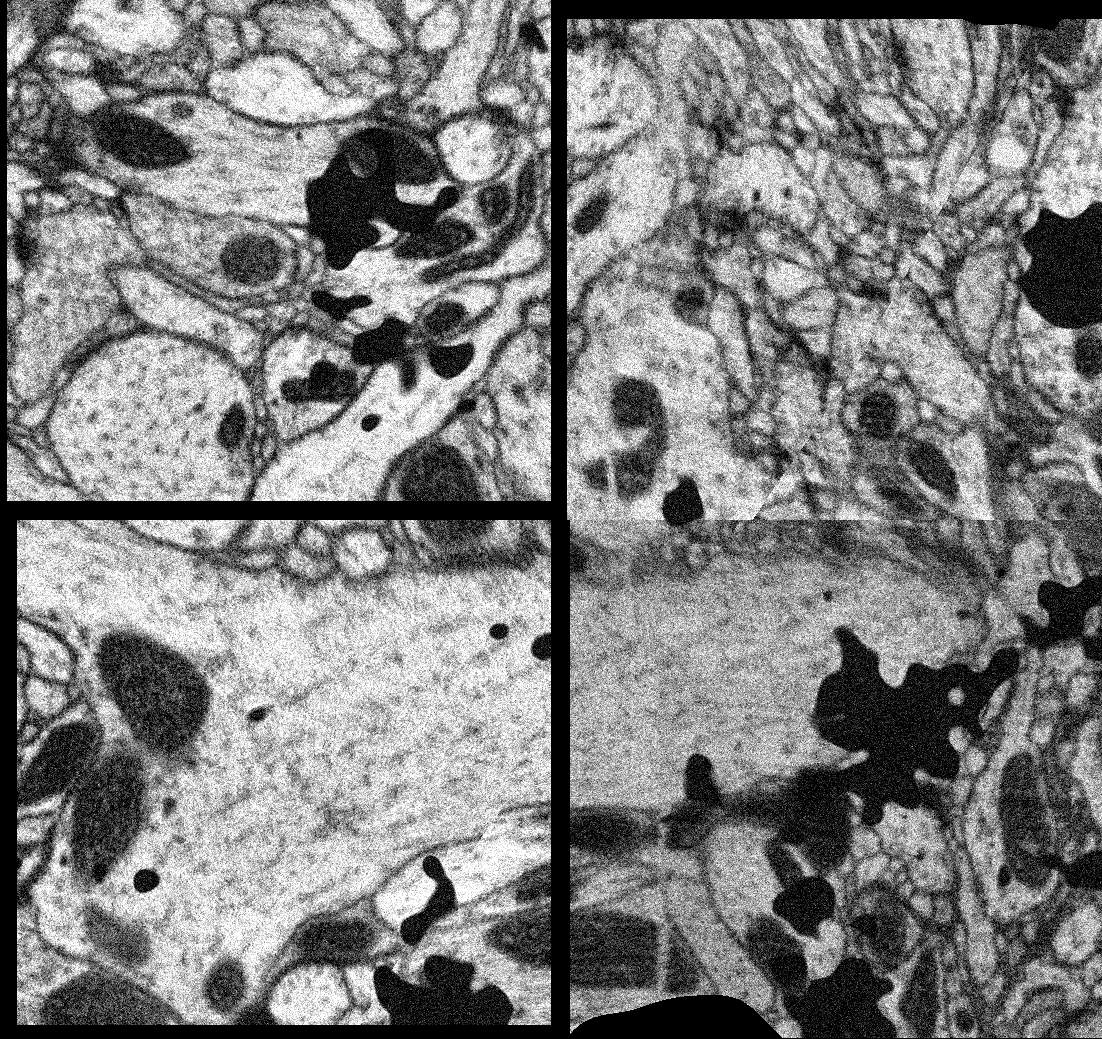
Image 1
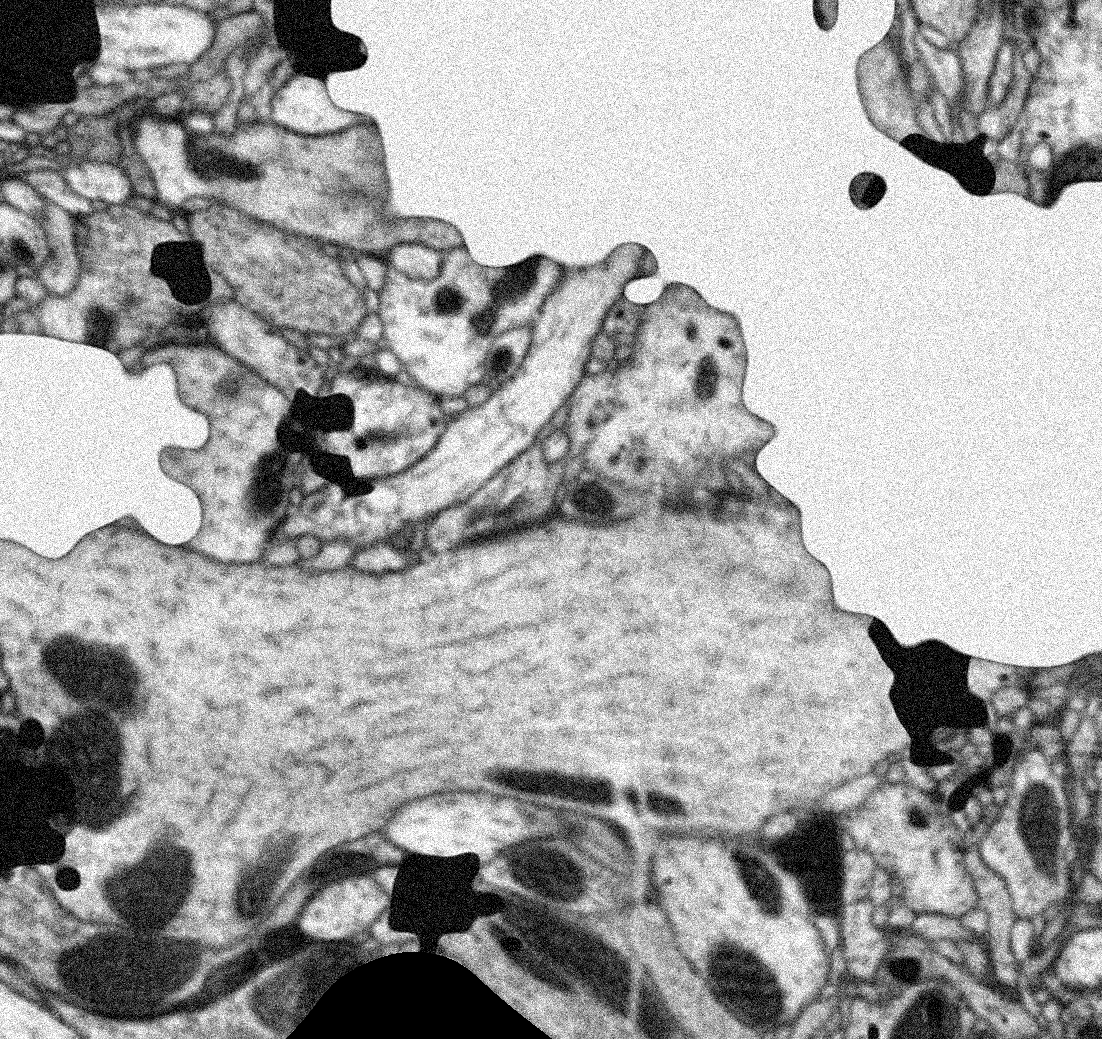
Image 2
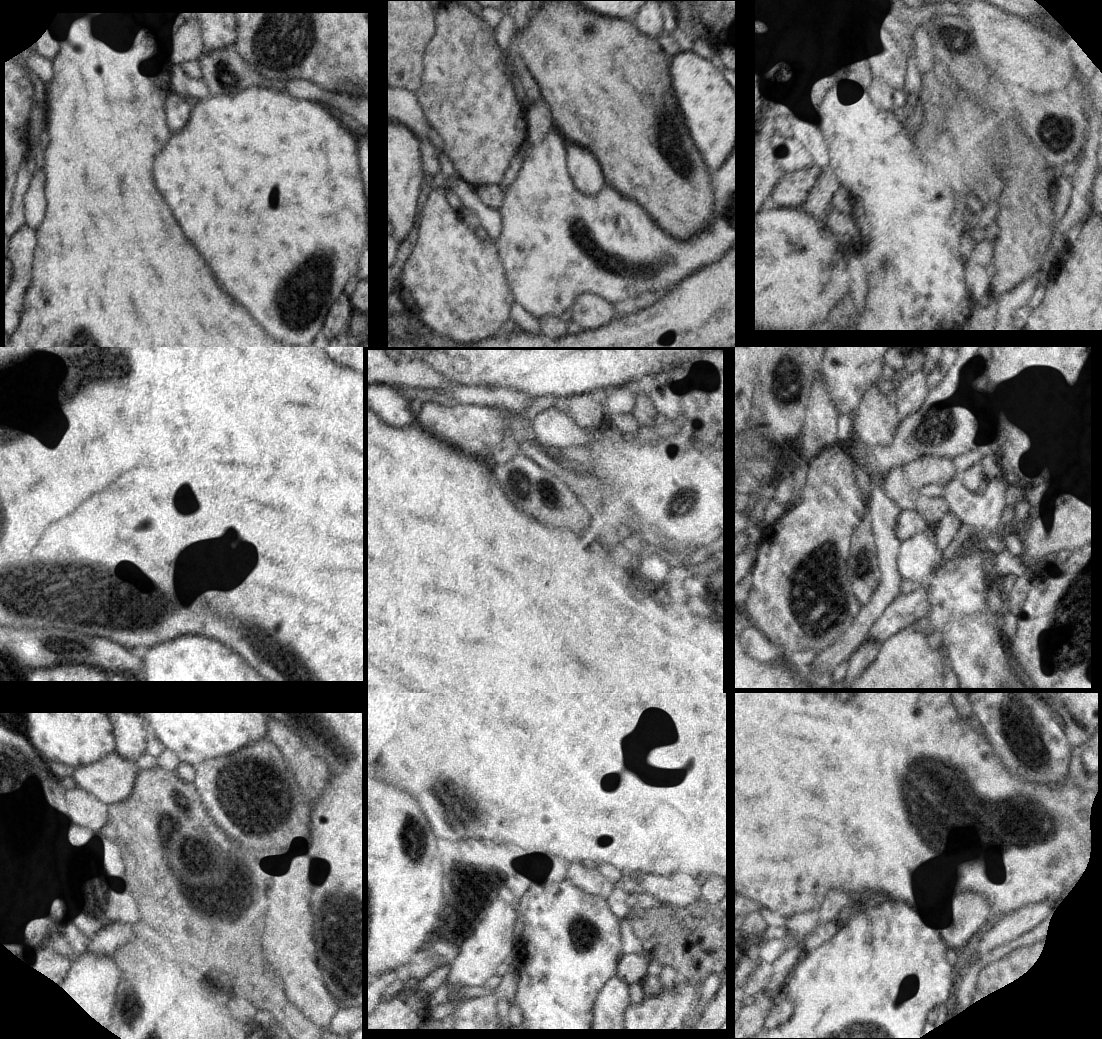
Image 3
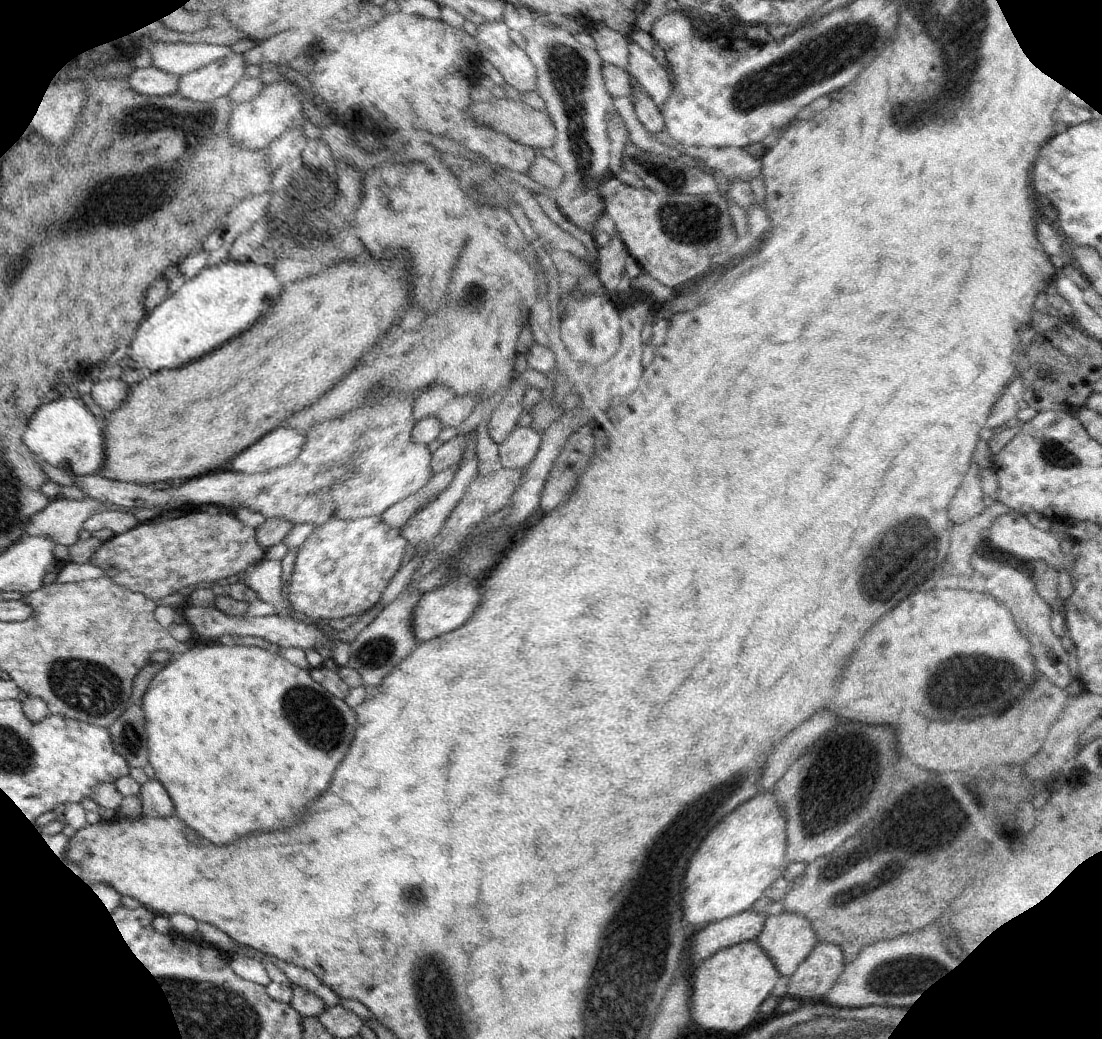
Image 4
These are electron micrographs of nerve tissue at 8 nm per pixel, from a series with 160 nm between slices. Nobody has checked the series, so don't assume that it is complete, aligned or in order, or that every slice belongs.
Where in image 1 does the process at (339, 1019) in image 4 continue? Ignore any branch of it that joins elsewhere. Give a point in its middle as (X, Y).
(46, 700)

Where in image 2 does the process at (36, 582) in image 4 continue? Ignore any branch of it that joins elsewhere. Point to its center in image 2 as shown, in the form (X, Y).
(93, 181)

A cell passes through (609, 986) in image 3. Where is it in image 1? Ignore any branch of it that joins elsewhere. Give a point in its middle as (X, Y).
(982, 956)

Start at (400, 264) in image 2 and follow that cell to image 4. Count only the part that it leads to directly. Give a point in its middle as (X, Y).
(275, 450)

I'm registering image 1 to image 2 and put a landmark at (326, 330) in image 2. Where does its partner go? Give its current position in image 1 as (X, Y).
(255, 297)

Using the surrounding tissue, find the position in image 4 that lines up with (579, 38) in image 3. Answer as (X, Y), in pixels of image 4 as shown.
(113, 458)

